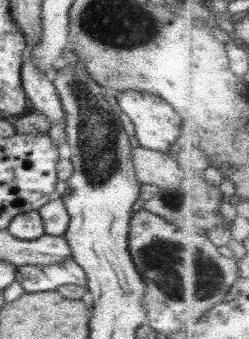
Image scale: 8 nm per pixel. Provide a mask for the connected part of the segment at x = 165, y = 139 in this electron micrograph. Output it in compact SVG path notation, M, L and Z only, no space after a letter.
M123 90L117 93L116 102L133 123L134 137L140 147L165 153L180 137L185 137L180 130L179 115L161 98L145 92Z

